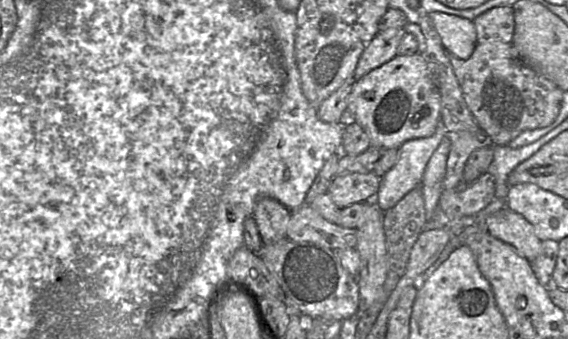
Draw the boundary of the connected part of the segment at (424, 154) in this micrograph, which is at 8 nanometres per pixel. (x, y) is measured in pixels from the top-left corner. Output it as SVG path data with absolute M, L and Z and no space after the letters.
M440 119L432 136L411 139L400 146L399 158L395 165L381 178L379 189L375 196L375 202L383 211L395 206L407 193L421 185L425 168L431 156L447 134L447 130Z

